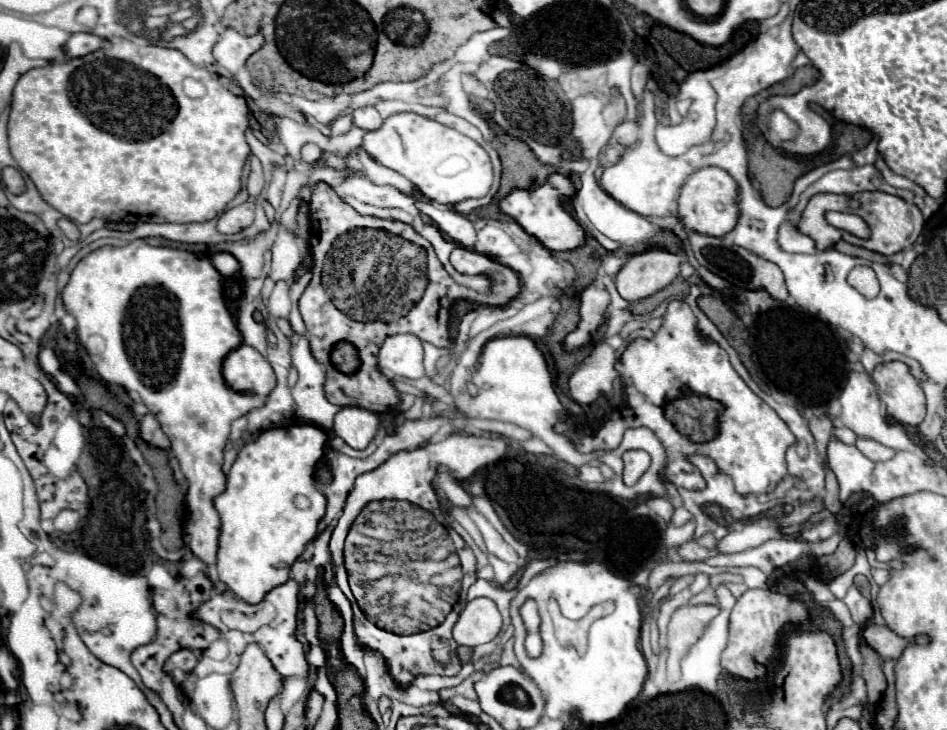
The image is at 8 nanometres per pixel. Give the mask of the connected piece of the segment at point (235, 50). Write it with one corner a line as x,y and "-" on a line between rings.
224,29
214,45
214,59
226,67
226,73
238,73
246,65
248,57
262,47
262,43
264,39
260,33
244,37
234,29

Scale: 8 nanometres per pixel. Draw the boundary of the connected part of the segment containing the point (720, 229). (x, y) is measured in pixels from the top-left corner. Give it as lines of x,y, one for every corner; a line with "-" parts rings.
702,167
682,187
682,193
678,199
678,205
680,205
678,217
682,219
684,227
690,231
698,231
712,237
724,237
736,227
740,217
738,193
740,193
740,187
730,173
726,173
720,167

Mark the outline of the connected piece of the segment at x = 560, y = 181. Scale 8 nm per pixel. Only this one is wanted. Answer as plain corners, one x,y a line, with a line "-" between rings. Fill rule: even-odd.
550,173
544,183
530,181
528,187
512,189
506,197
498,201
498,207
502,213
512,217
516,223
520,223
526,233
534,235
544,247
552,251
572,251
586,243
584,227
568,211
568,205
574,199
574,195
576,195
576,187
568,175

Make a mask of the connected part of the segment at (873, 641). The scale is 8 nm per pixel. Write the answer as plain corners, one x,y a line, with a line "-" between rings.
870,623
864,629
864,639
884,659
898,659
908,645
908,639
896,635
888,625
874,625
874,623

